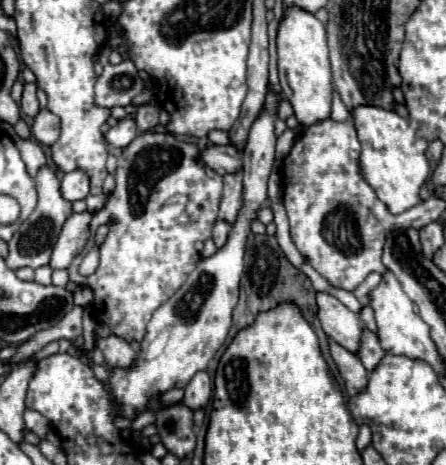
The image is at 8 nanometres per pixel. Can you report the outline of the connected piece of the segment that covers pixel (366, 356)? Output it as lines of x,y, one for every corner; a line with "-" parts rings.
362,330
362,348
360,348
360,362
364,364
364,368
368,372
372,372
376,368
376,364
380,364
380,360
384,358
384,348
378,342
378,336
374,336
370,330

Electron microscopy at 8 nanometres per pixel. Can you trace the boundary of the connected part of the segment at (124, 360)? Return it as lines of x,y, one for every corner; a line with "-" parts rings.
108,336
108,338
98,338
96,346
104,352
104,358
108,362
110,368
120,366
120,368
128,368
134,364
136,352
130,348
130,344
118,336

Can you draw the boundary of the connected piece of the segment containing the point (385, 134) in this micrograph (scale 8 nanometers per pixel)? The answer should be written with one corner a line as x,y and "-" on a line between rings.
360,106
352,112
352,118
362,144
362,172
368,184
376,190
378,198
390,208
392,214
402,214
404,210
416,206
420,202
420,190
430,178
430,164
426,158
428,142
416,136
408,120
384,108

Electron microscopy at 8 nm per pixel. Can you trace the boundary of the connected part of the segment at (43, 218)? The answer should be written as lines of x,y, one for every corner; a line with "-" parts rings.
42,166
40,172
36,174
36,192
38,192
38,204
36,204
34,212
30,214
30,218
26,222
20,224
20,228
16,230
16,234
8,242
6,264
12,270
22,268
22,266
38,268
38,266
48,264
52,248
54,248
54,244
58,240
58,234
60,234
66,218
72,214
72,210
70,210
72,204
62,198
62,194
60,194
60,180
58,180
56,172
50,170
48,166

